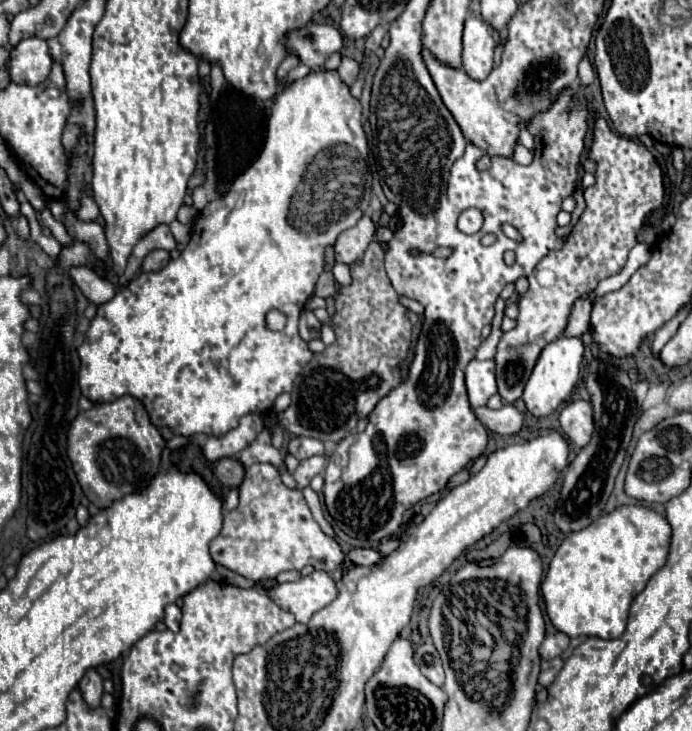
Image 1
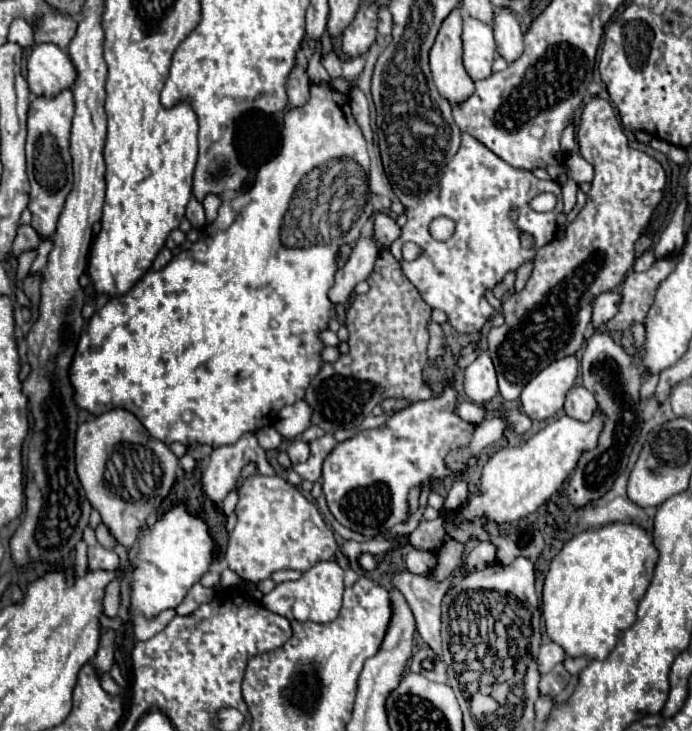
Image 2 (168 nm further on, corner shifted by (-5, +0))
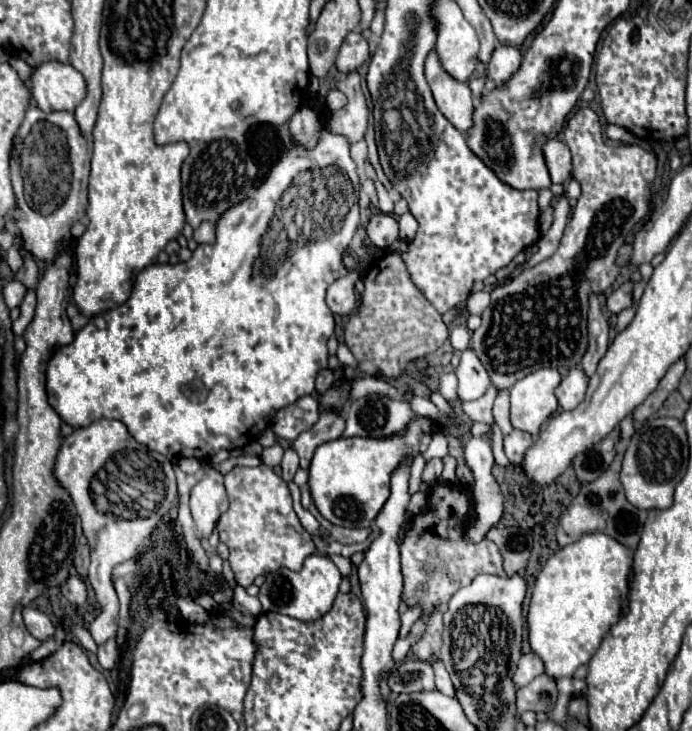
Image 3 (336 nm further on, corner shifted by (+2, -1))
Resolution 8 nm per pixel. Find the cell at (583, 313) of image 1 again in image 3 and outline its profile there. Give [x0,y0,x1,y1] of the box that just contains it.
[607,281,633,313]

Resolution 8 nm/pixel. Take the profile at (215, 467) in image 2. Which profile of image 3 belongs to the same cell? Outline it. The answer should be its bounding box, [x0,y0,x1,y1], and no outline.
[189,469,227,539]

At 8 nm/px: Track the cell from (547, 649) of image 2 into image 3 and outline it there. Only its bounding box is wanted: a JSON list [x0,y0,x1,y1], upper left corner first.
[513,653,545,689]

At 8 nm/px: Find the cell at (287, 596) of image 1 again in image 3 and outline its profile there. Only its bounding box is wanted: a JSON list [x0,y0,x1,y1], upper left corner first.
[257,553,341,621]

